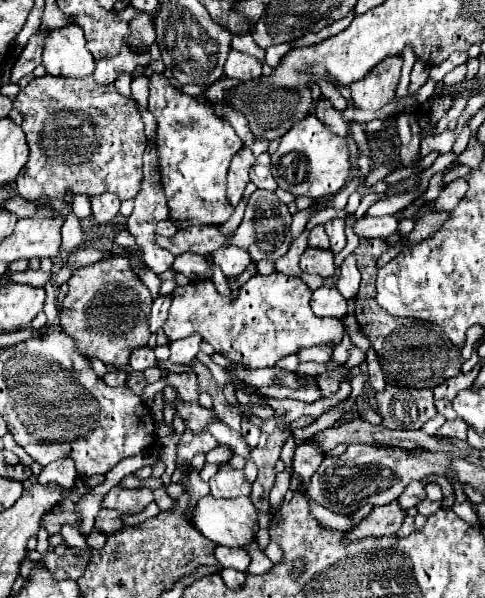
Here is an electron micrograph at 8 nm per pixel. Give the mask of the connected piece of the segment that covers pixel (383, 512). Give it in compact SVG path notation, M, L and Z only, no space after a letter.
M397 502L373 508L369 516L365 516L355 528L343 532L341 542L349 544L363 538L381 538L381 536L395 536L401 528L401 522L405 518L405 512L397 506Z

